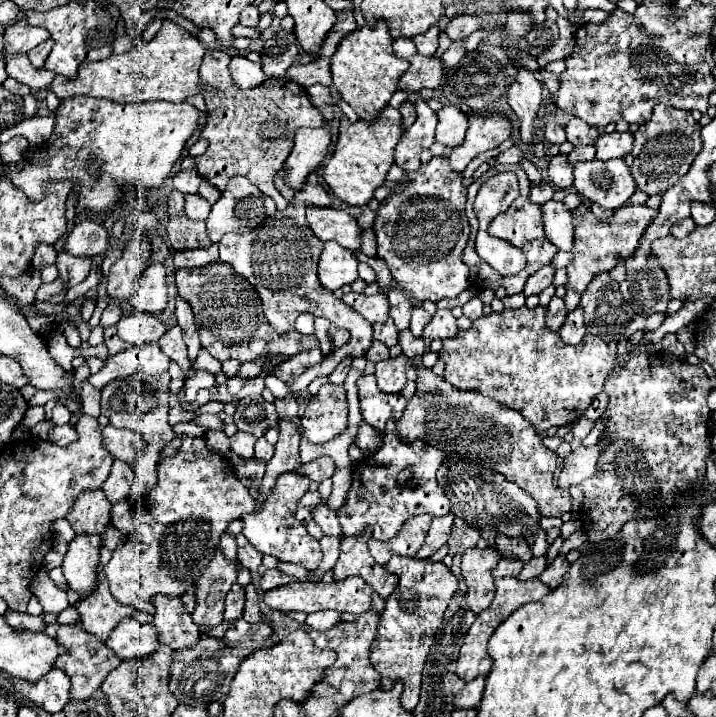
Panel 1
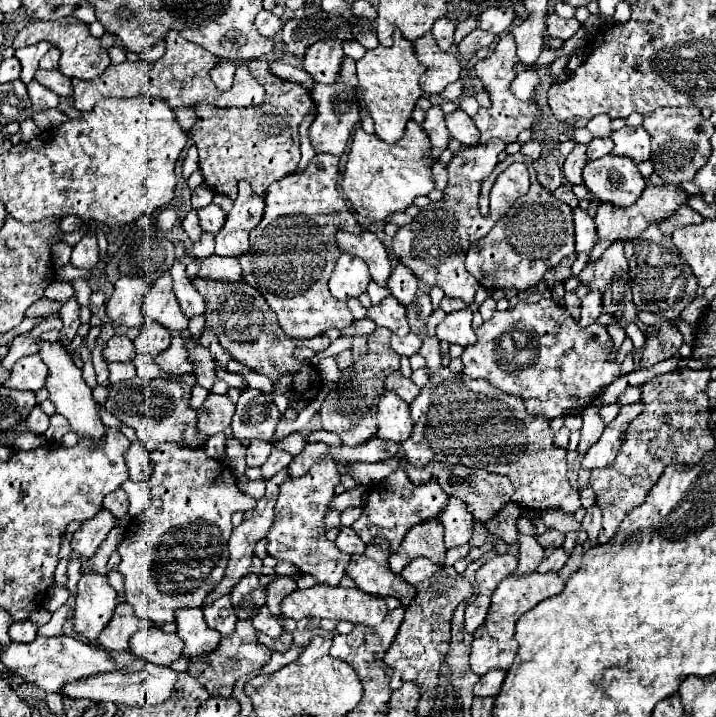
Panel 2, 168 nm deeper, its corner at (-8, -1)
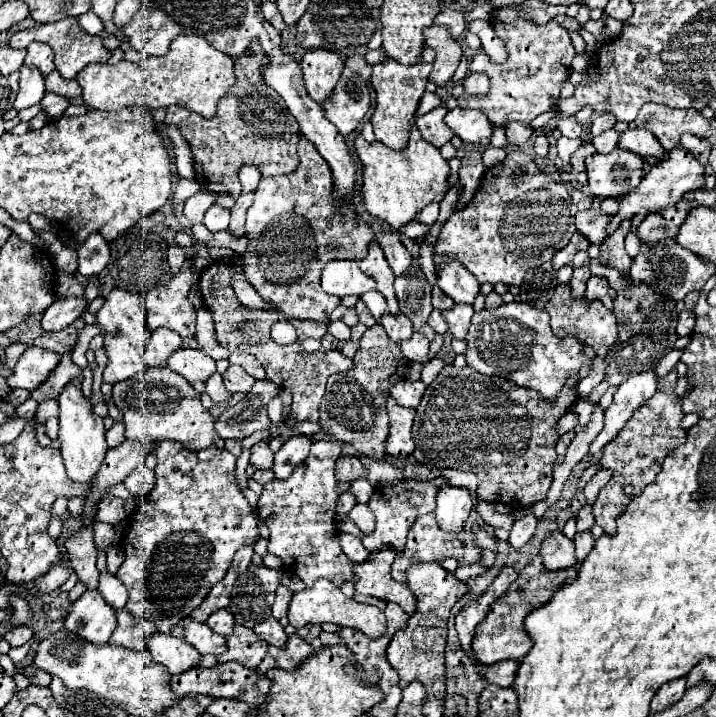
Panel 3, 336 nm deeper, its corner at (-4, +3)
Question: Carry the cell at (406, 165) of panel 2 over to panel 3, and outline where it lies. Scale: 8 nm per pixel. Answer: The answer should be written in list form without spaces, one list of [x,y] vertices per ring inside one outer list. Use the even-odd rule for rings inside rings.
[[[412,125],[410,129],[408,145],[400,151],[394,151],[380,141],[368,143],[360,133],[356,135],[354,149],[362,163],[362,179],[364,179],[362,193],[360,193],[362,205],[370,215],[398,229],[410,223],[414,215],[428,203],[432,201],[440,203],[444,199],[448,191],[446,179],[450,175],[448,163],[446,159],[442,159],[438,147],[432,147],[428,141],[420,137],[420,131],[416,129],[416,125]]]

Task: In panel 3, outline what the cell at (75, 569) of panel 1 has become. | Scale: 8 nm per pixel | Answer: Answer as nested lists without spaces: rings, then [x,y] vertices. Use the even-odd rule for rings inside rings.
[[[98,589],[84,591],[68,609],[66,629],[90,643],[104,645],[116,629],[116,613]]]

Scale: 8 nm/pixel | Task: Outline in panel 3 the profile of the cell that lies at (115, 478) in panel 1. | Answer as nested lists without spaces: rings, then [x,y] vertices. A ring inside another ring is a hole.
[[[108,497],[108,499],[100,501],[98,511],[96,511],[96,521],[116,525],[116,523],[120,523],[124,519],[126,519],[126,513],[124,513],[124,501],[122,499]]]

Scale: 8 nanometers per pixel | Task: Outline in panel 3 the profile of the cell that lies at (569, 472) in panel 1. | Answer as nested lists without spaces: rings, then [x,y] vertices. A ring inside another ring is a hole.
[[[648,369],[644,373],[628,377],[618,391],[614,393],[612,405],[606,409],[606,421],[594,443],[590,445],[590,453],[596,455],[602,451],[602,447],[612,441],[618,431],[626,425],[626,421],[632,417],[632,413],[642,407],[656,391],[656,375],[654,369]]]

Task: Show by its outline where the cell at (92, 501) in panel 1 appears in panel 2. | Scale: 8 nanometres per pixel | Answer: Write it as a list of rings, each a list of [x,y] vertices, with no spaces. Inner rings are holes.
[[[100,509],[100,513],[96,513],[96,517],[84,521],[80,525],[80,529],[74,533],[72,539],[72,557],[92,557],[96,553],[96,549],[104,543],[104,539],[108,537],[110,529],[116,525],[116,519],[106,511]]]

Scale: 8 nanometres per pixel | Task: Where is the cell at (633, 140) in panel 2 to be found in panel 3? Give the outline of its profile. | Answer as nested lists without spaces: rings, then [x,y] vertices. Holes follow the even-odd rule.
[[[634,127],[634,129],[628,129],[628,131],[620,133],[618,145],[622,149],[640,153],[640,157],[656,157],[656,159],[660,159],[664,155],[662,145],[658,145],[656,137],[646,129],[636,129]]]

